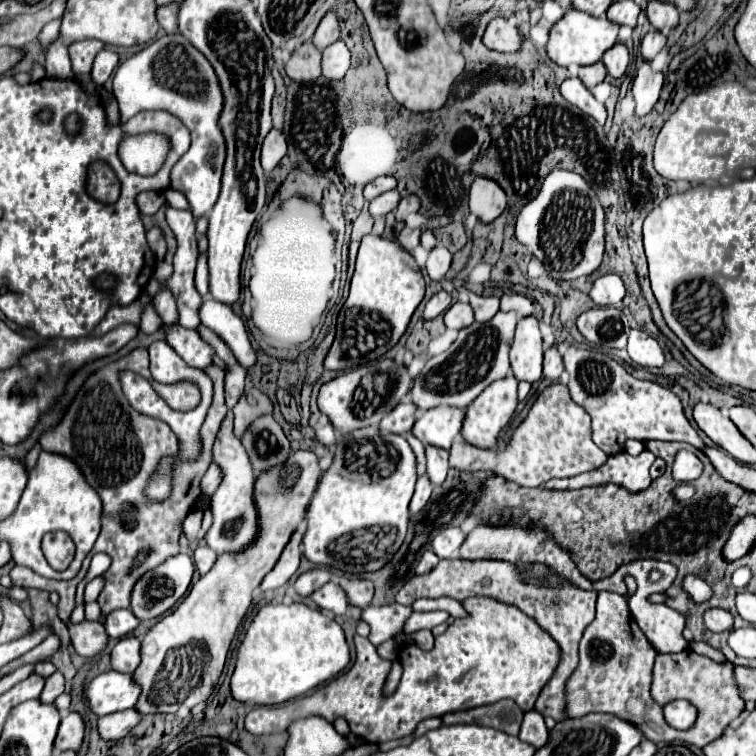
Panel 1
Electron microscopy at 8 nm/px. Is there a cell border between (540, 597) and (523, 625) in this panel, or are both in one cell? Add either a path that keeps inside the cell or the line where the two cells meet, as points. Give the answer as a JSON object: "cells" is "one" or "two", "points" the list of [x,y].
{"cells":"two","points":[[494,598],[500,602],[517,606],[524,614],[530,615],[541,626],[541,629],[544,629],[554,638],[558,645]]}

